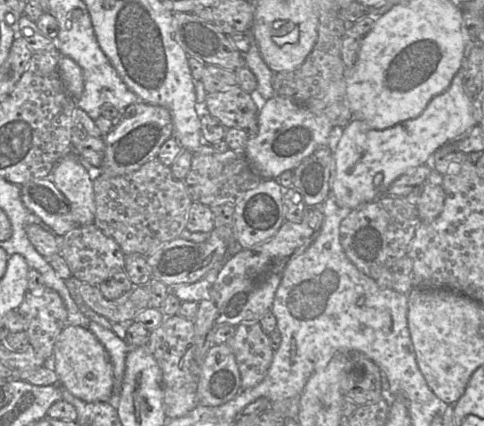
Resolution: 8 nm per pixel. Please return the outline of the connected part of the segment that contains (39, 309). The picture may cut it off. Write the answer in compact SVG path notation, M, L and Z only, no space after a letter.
M51 288L27 292L17 311L27 320L29 344L46 362L53 356L55 342L67 325L67 309L59 293Z

